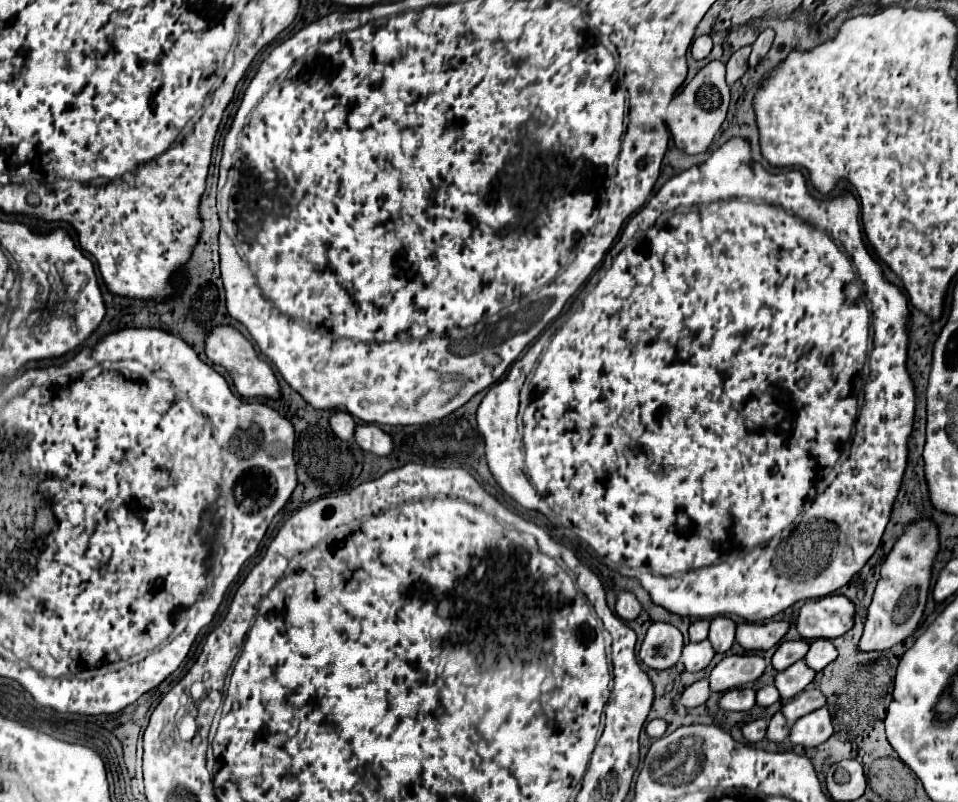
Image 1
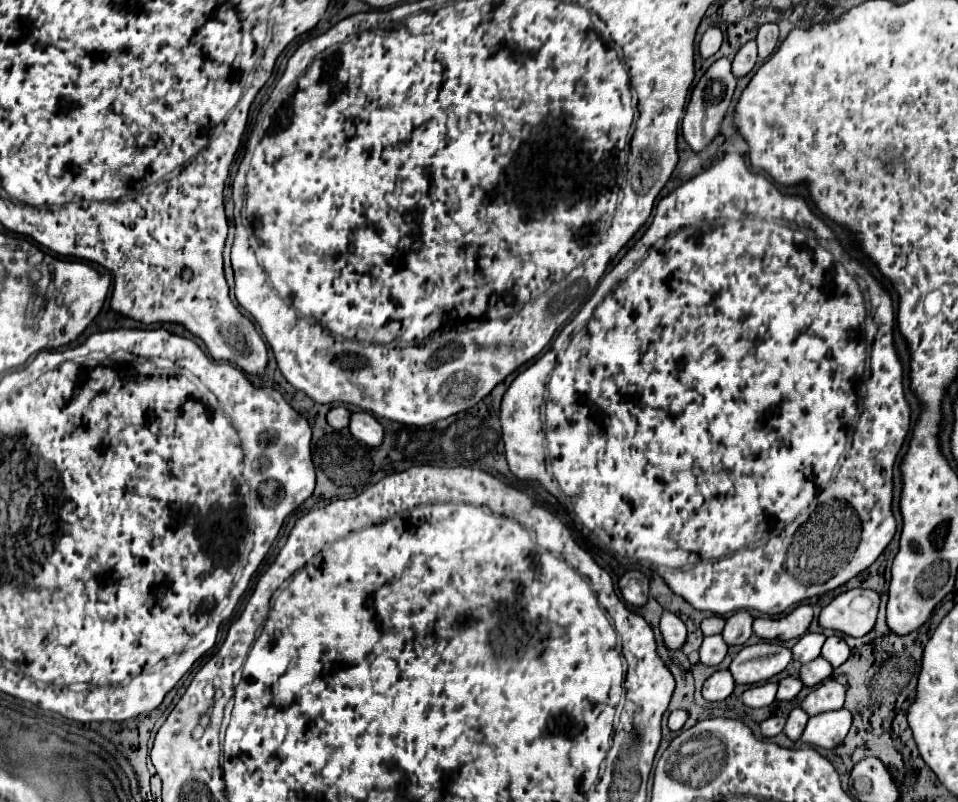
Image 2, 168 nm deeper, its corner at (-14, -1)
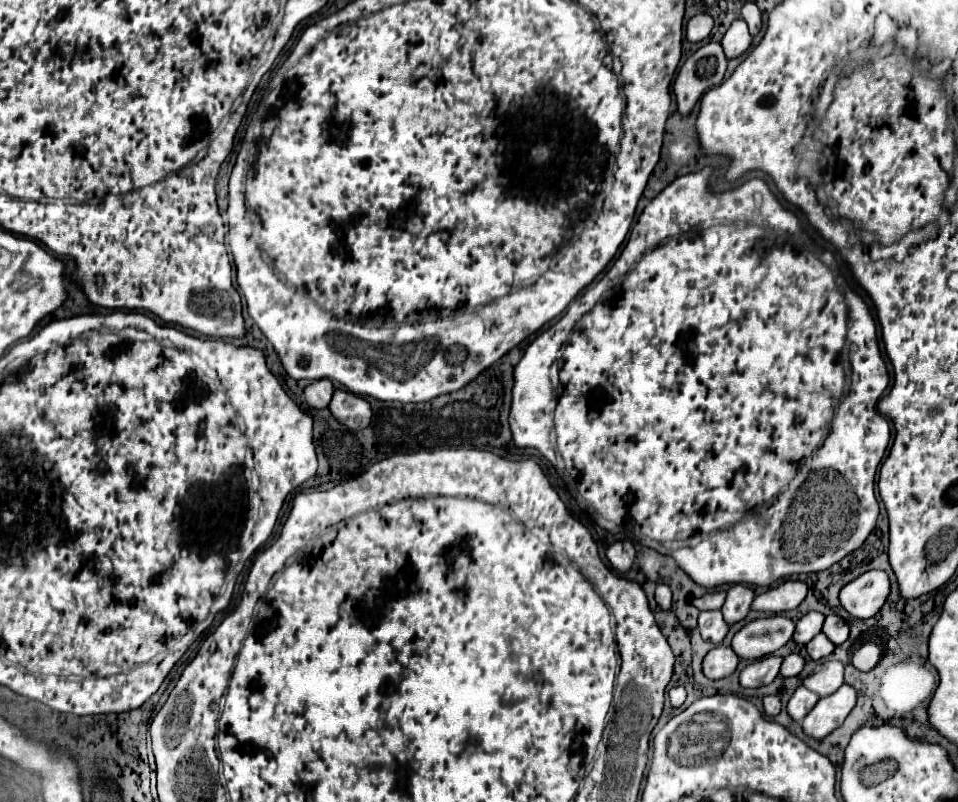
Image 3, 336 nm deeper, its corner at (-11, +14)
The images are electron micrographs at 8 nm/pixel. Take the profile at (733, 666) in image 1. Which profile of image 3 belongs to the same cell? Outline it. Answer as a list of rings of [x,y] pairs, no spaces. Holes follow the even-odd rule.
[[[783,614],[765,616],[745,624],[735,634],[731,646],[739,658],[757,660],[767,654],[773,654],[783,644],[787,644],[793,632],[795,632],[795,622],[791,618],[785,618]]]

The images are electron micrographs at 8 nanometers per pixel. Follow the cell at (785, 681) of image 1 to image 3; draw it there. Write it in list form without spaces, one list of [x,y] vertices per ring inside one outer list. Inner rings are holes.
[[[819,632],[809,644],[807,644],[807,652],[813,660],[821,660],[821,658],[827,658],[831,652],[835,650],[835,644],[823,634]]]

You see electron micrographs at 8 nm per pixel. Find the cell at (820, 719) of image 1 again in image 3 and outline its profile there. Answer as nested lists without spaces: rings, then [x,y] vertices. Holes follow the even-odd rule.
[[[843,684],[837,692],[821,698],[801,722],[805,734],[813,738],[825,738],[843,724],[847,714],[853,710],[855,702],[857,692],[849,684]]]

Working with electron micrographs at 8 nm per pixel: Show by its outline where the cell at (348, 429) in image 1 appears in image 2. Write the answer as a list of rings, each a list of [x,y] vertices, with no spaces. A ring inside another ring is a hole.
[[[334,407],[334,409],[330,409],[326,419],[334,429],[346,429],[350,425],[350,415],[352,415],[352,411],[348,407]]]

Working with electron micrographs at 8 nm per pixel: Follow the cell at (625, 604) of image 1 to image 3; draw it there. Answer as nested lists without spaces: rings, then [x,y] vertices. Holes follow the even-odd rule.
[[[617,540],[617,542],[607,546],[605,556],[607,556],[607,560],[611,562],[613,568],[617,568],[621,572],[627,572],[631,568],[631,564],[635,562],[633,542],[631,540]]]

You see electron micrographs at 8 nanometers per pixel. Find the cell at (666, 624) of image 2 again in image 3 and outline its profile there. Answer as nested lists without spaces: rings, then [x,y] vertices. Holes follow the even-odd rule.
[[[657,584],[657,590],[655,590],[655,600],[661,608],[669,610],[671,608],[671,588],[667,584]]]

